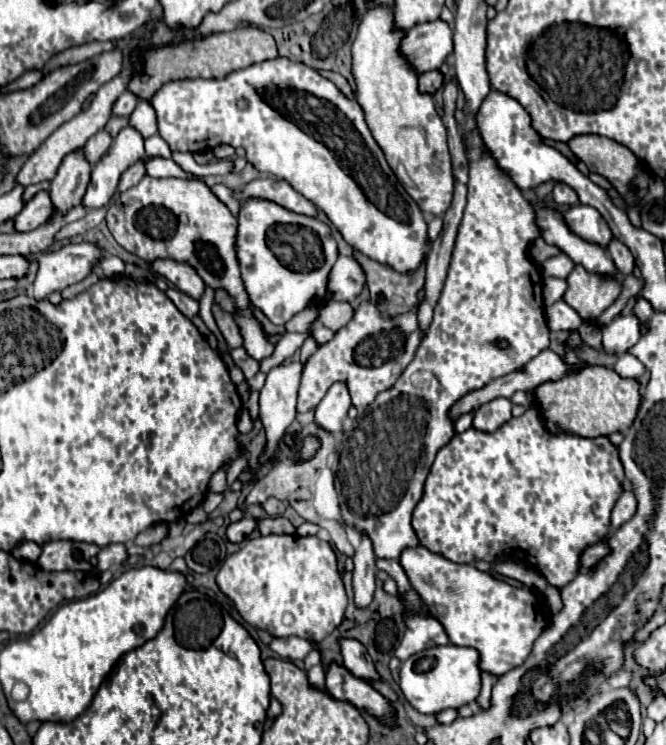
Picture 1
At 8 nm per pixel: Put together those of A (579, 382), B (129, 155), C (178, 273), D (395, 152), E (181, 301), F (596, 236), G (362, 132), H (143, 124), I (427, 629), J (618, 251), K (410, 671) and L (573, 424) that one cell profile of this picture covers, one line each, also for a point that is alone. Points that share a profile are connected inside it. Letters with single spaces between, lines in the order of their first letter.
A L
B
C
D
E
F
G
H
I
J
K

